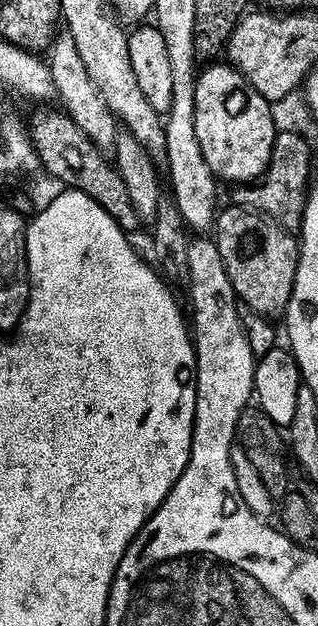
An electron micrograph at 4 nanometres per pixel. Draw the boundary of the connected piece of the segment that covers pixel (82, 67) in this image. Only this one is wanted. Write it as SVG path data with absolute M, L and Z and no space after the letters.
M60 32L53 37L52 44L46 51L46 61L52 82L56 86L59 105L72 117L74 124L78 124L78 128L86 132L95 146L105 152L111 151L116 145L118 120L102 100L94 80L90 80L90 72L86 72L86 64L82 64L82 56L78 56L78 48L68 33Z

